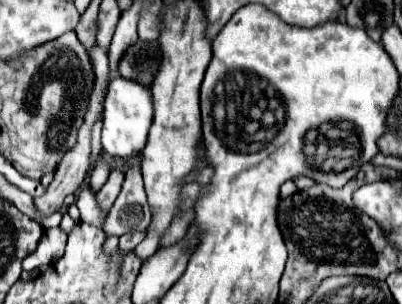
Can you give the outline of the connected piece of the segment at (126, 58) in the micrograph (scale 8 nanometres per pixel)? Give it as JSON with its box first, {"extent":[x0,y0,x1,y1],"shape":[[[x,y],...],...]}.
{"extent":[119,40,159,88],"shape":[[[137,40],[131,44],[125,54],[119,60],[119,76],[127,80],[141,82],[141,86],[151,88],[151,82],[155,80],[155,74],[159,70],[159,42],[143,42]]]}

